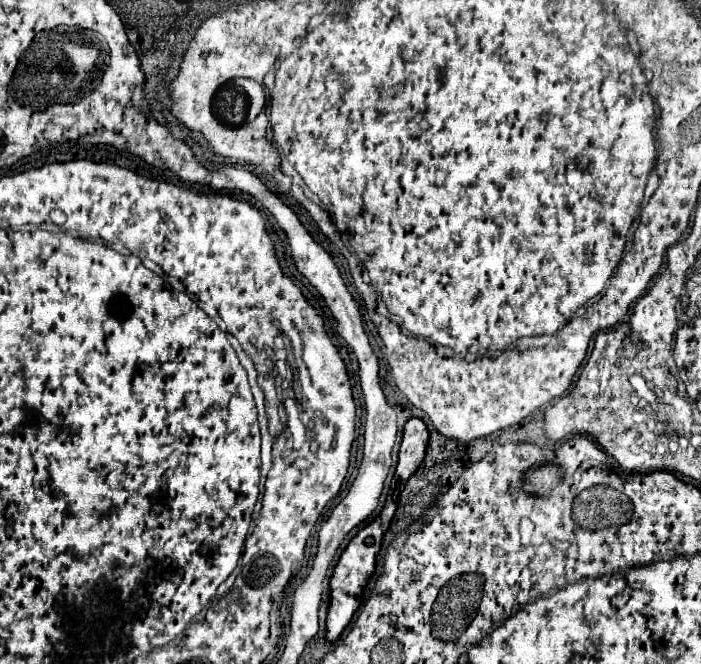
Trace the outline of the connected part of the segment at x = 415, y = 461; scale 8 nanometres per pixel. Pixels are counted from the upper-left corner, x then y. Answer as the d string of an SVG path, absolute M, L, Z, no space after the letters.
M411 418L405 424L403 442L399 450L399 464L397 464L397 478L409 478L425 458L429 446L429 432L421 418Z

